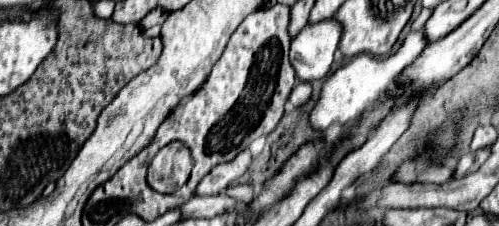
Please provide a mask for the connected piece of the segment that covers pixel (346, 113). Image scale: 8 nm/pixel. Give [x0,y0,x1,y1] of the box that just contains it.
[309,31,425,131]

